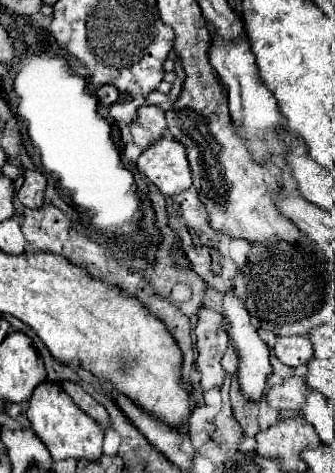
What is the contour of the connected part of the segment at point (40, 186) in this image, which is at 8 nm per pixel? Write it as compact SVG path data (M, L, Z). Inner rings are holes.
M24 171L24 185L18 193L18 199L28 209L44 207L44 191L46 191L46 177L40 171Z

